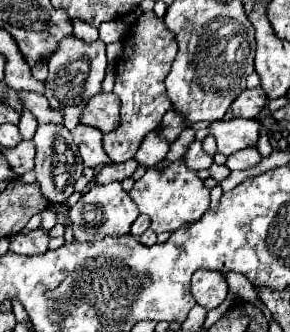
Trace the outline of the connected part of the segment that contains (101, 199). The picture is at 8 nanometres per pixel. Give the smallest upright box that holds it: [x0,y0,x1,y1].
[71,181,137,241]

